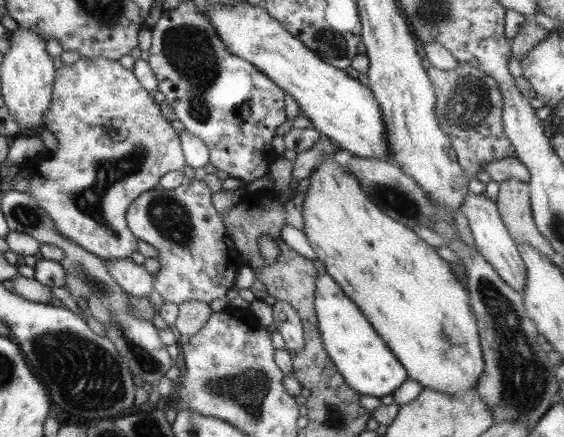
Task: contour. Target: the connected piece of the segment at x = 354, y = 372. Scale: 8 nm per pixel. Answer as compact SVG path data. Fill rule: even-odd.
M329 274L319 275L314 294L314 306L325 351L347 385L358 391L361 396L381 398L391 395L397 387L408 380L405 367L399 363L357 304L343 293Z

